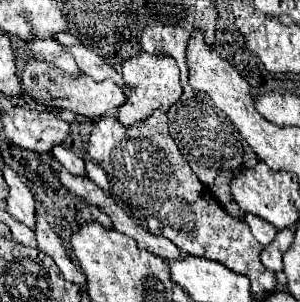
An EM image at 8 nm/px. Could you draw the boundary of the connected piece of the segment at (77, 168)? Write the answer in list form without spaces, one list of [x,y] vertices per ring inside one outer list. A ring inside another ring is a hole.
[[[59,144],[59,146],[53,146],[53,150],[51,150],[51,154],[71,172],[71,174],[75,174],[75,176],[85,176],[85,168],[83,168],[83,160],[79,158],[79,156],[75,156],[69,148],[65,148],[63,144]]]

